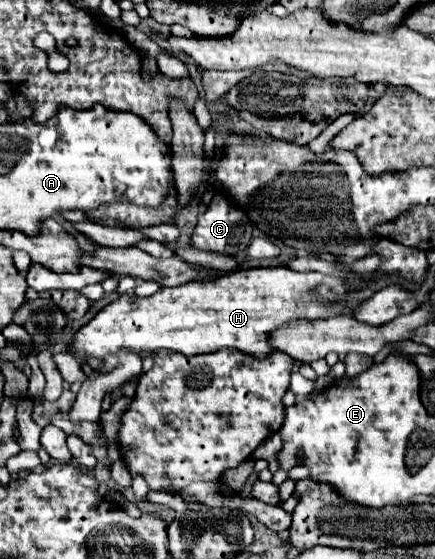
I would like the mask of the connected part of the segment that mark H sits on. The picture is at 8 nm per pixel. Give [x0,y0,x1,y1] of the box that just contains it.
[72,266,346,362]

